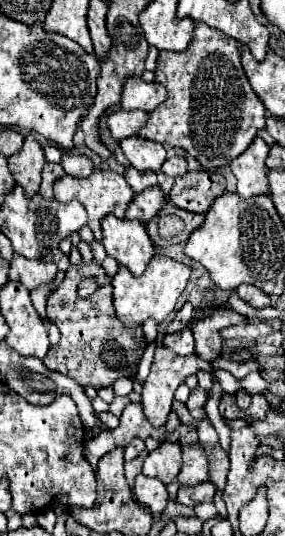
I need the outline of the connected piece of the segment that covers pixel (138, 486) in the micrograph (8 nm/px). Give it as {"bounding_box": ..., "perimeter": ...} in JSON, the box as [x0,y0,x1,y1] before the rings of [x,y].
{"bounding_box":[135,475,167,515],"perimeter":[[[137,475],[135,479],[135,493],[141,503],[145,503],[153,515],[161,515],[167,507],[167,489],[159,479]]]}

